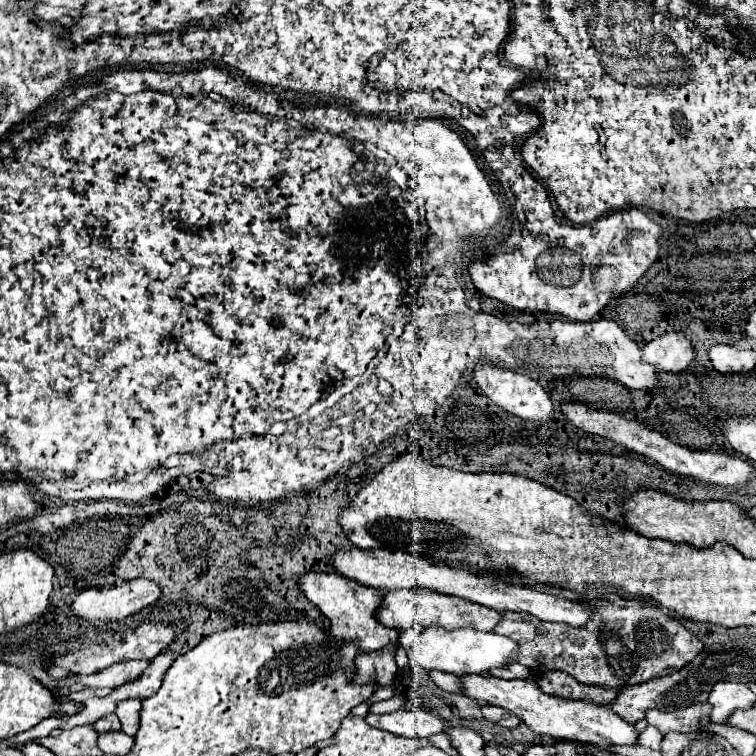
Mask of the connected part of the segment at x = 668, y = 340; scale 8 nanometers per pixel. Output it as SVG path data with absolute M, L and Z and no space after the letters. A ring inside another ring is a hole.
M666 332L642 348L642 362L664 372L680 372L692 358L694 346L683 332Z

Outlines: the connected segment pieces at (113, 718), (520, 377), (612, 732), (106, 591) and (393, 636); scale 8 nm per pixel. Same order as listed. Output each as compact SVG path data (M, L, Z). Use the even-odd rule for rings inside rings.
M110 714L110 716L104 716L100 718L98 722L94 722L94 730L98 734L106 734L106 732L120 732L122 726L120 726L120 720L116 714Z
M480 364L474 368L474 378L480 386L480 390L502 410L506 410L512 416L518 416L528 422L552 422L554 420L554 404L546 390L532 378L524 374L516 374L510 370L502 370L490 364Z
M468 674L468 676L462 676L460 680L466 690L466 696L514 712L524 724L528 724L540 736L550 736L554 740L592 742L592 744L598 744L600 748L606 748L608 744L634 744L638 738L636 728L624 722L620 716L612 714L608 706L552 698L550 694L540 692L534 680L502 680L494 676L484 678L480 674Z
M134 578L130 582L124 582L122 586L112 586L112 588L90 588L90 590L82 590L70 604L70 612L74 618L80 620L88 620L88 622L100 622L100 624L110 624L110 622L118 622L124 620L136 612L140 612L142 608L154 604L160 596L160 588L144 578Z
M308 572L300 578L300 588L306 598L320 608L320 612L332 622L332 636L344 642L358 642L360 652L380 652L390 644L400 644L400 632L386 628L378 622L378 610L382 608L384 594L376 588L360 586L340 574L316 574Z

